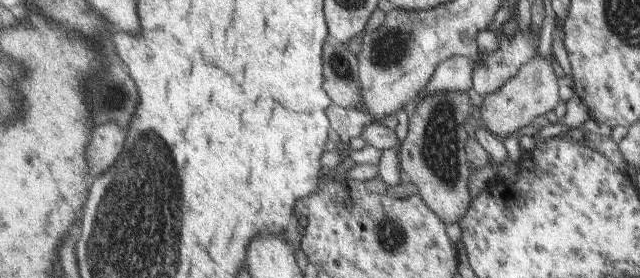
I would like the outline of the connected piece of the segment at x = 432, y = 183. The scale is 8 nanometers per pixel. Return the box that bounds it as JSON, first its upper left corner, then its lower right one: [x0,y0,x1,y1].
[399,93,473,225]

